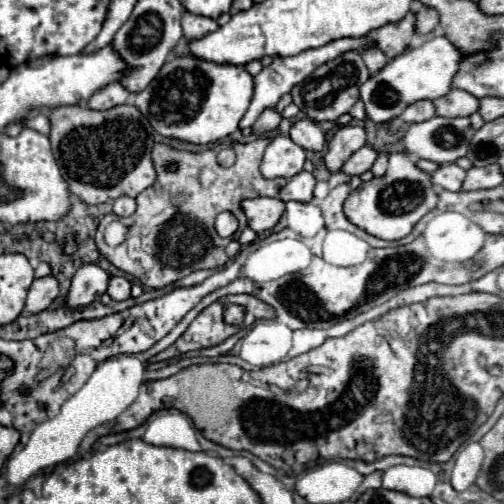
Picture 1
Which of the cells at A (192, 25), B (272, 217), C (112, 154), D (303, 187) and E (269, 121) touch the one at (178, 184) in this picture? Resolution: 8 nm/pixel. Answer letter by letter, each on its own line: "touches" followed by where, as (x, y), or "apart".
A: apart
B: touches (253, 198)
C: touches (153, 169)
D: touches (281, 188)
E: touches (261, 136)

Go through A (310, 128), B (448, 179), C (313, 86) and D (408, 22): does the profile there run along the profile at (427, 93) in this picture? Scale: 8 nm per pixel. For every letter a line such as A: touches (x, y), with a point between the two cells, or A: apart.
A: apart
B: apart
C: touches (361, 85)
D: touches (401, 52)

